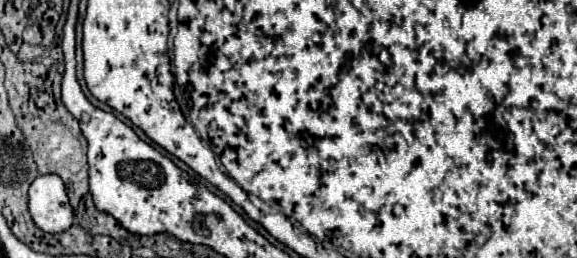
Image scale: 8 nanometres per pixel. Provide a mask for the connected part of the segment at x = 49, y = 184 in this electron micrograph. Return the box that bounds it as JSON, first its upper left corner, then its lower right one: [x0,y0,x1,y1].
[29,174,75,234]

